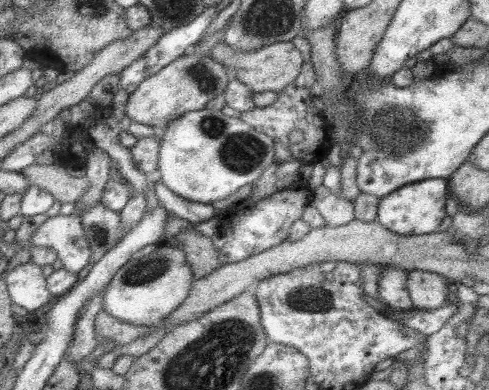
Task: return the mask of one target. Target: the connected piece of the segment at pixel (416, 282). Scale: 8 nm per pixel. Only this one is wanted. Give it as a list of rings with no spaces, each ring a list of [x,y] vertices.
[[[409,270],[406,275],[406,291],[414,309],[436,309],[446,300],[450,283],[443,276],[429,271]]]

